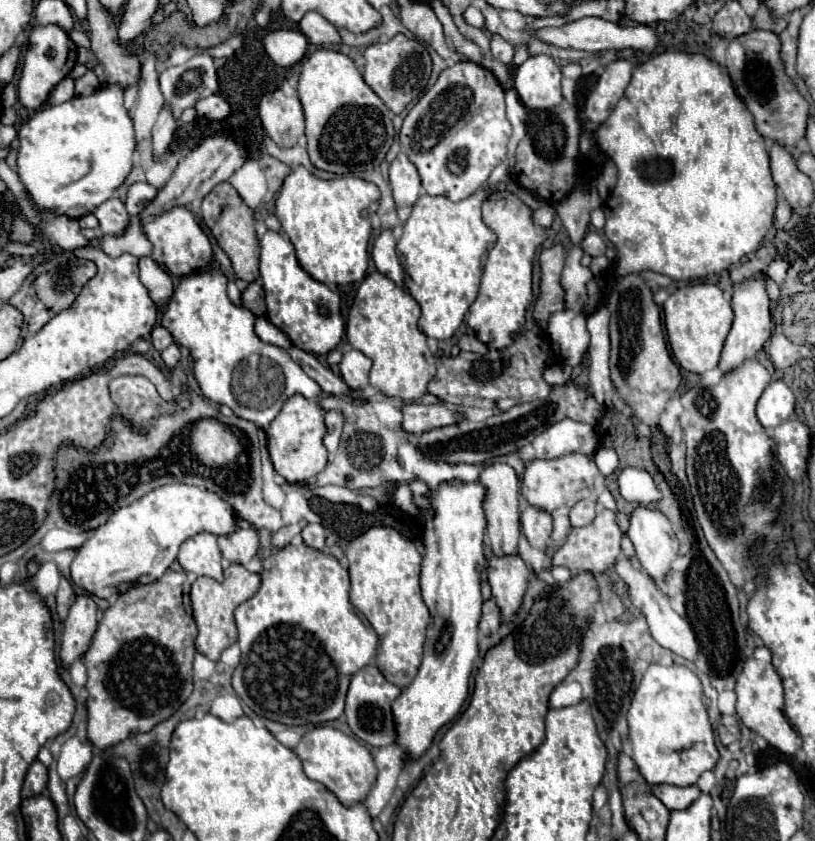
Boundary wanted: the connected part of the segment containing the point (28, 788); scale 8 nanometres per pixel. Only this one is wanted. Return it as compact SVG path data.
M35 761L25 777L23 783L23 797L35 797L41 795L47 785L47 767L41 761Z

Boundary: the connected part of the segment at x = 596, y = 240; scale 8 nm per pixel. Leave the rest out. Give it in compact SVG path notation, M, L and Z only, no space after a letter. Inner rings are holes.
M589 231L589 233L583 237L583 241L581 241L581 249L583 249L585 253L589 253L591 257L599 257L599 255L605 255L607 245L605 245L605 241L601 239L601 235L597 235L595 231Z

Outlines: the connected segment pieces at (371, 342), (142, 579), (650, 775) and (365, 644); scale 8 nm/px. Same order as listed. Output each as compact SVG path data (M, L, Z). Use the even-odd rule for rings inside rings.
M375 271L369 273L357 289L347 317L347 341L373 361L369 385L403 401L415 401L425 395L427 383L435 375L435 357L427 347L427 337L417 327L419 315L419 303L411 293Z
M185 483L157 487L149 495L115 511L115 515L95 529L95 533L77 549L69 579L89 595L113 599L133 585L157 581L177 559L179 545L205 531L213 535L237 531L237 517L219 495Z
M657 663L651 665L633 695L633 701L627 713L627 722L629 739L631 739L631 757L639 773L645 777L649 785L659 785L659 783L669 783L677 787L695 785L699 775L703 771L713 769L719 759L715 737L713 737L713 725L709 721L707 707L703 703L701 681L685 665L669 665L669 667L663 667Z
M287 545L263 561L259 591L235 609L241 663L233 673L233 689L259 717L283 725L321 725L343 715L351 677L373 661L378 646L375 629L363 621L349 601L349 573L331 553L307 545Z

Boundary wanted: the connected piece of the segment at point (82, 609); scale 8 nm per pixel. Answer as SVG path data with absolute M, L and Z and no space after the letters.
M89 595L77 597L69 611L61 637L59 657L63 667L71 667L77 659L81 659L87 653L95 629L97 629L97 605L93 597Z

